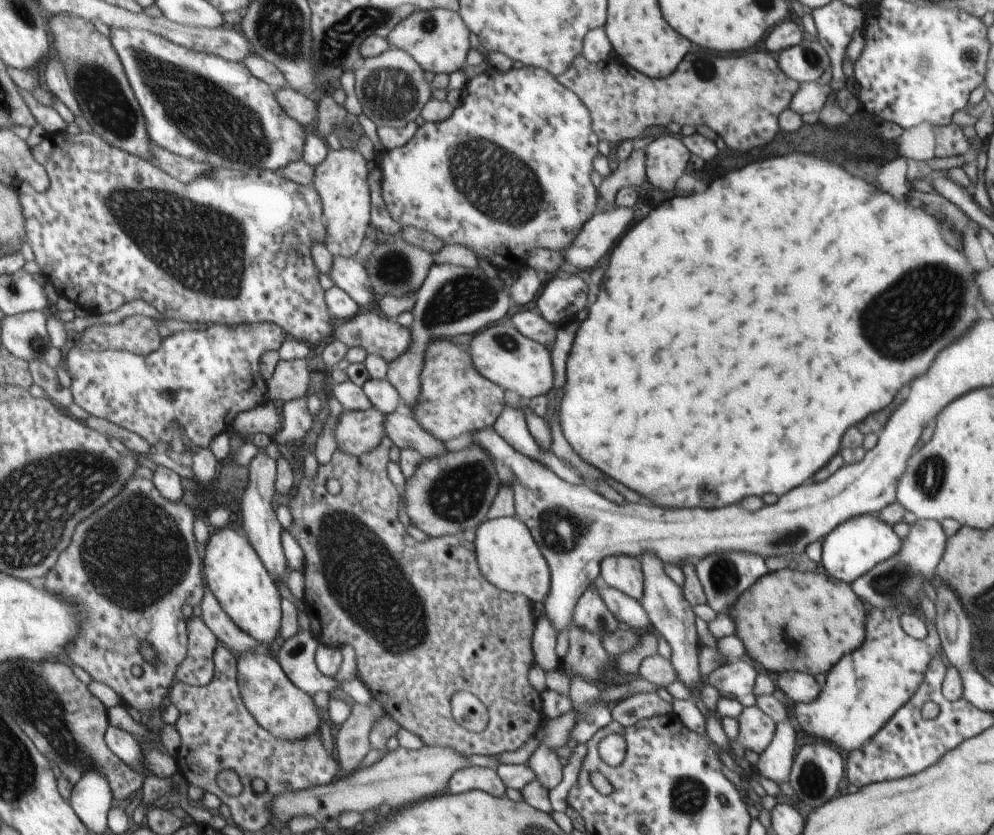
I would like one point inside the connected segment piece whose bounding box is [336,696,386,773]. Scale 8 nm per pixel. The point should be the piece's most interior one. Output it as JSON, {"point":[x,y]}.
{"point":[352,741]}

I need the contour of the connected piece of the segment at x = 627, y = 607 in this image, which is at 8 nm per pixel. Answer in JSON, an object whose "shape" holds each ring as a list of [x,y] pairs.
{"shape":[[[595,579],[593,585],[594,590],[600,594],[602,602],[606,604],[606,608],[610,610],[614,618],[617,618],[619,622],[626,622],[630,629],[638,630],[638,632],[651,629],[650,618],[644,612],[640,601],[626,596],[619,590],[610,588],[610,586],[601,583],[599,579]]]}

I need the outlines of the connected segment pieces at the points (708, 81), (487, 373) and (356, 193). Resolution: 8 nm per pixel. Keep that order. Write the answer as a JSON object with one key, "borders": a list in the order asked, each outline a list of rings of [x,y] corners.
{"borders":[[[[704,50],[692,51],[692,58],[686,58],[688,62],[684,62],[684,66],[679,66],[680,70],[675,72],[666,78],[648,78],[645,74],[638,72],[635,68],[628,66],[623,60],[615,55],[614,52],[606,59],[594,63],[588,62],[584,56],[578,54],[575,58],[574,64],[564,74],[558,74],[555,76],[568,90],[573,90],[583,101],[586,103],[588,110],[591,111],[591,118],[594,120],[595,133],[599,135],[600,140],[606,142],[612,142],[612,144],[618,144],[618,142],[634,141],[641,138],[643,132],[653,126],[667,126],[672,122],[680,124],[680,126],[708,126],[710,130],[714,130],[717,136],[720,136],[726,143],[726,146],[730,150],[752,150],[756,146],[762,146],[762,144],[770,144],[772,138],[778,134],[780,130],[779,116],[781,112],[789,108],[789,104],[792,100],[792,96],[800,89],[800,83],[796,79],[791,79],[788,75],[784,74],[783,69],[779,66],[778,57],[770,54],[770,52],[746,52],[746,54],[740,54],[740,56],[720,56],[712,50],[706,50],[706,72],[704,72]]],[[[511,321],[487,326],[485,329],[470,342],[469,350],[476,370],[498,386],[513,390],[524,401],[546,397],[554,388],[552,386],[554,378],[552,378],[550,352],[548,350],[544,352],[544,345],[538,344],[538,341],[528,338],[527,335],[520,334]]],[[[355,148],[331,149],[328,160],[316,167],[316,182],[313,184],[325,204],[328,224],[326,248],[333,257],[352,258],[364,240],[370,222],[370,192],[368,192],[368,170],[362,156]]]]}

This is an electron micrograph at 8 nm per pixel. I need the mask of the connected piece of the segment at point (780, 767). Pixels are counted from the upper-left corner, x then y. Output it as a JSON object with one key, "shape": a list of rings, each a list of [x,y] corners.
{"shape":[[[776,723],[776,736],[762,754],[758,756],[756,771],[764,778],[781,784],[789,782],[794,762],[794,748],[797,747],[796,729],[790,723]]]}

